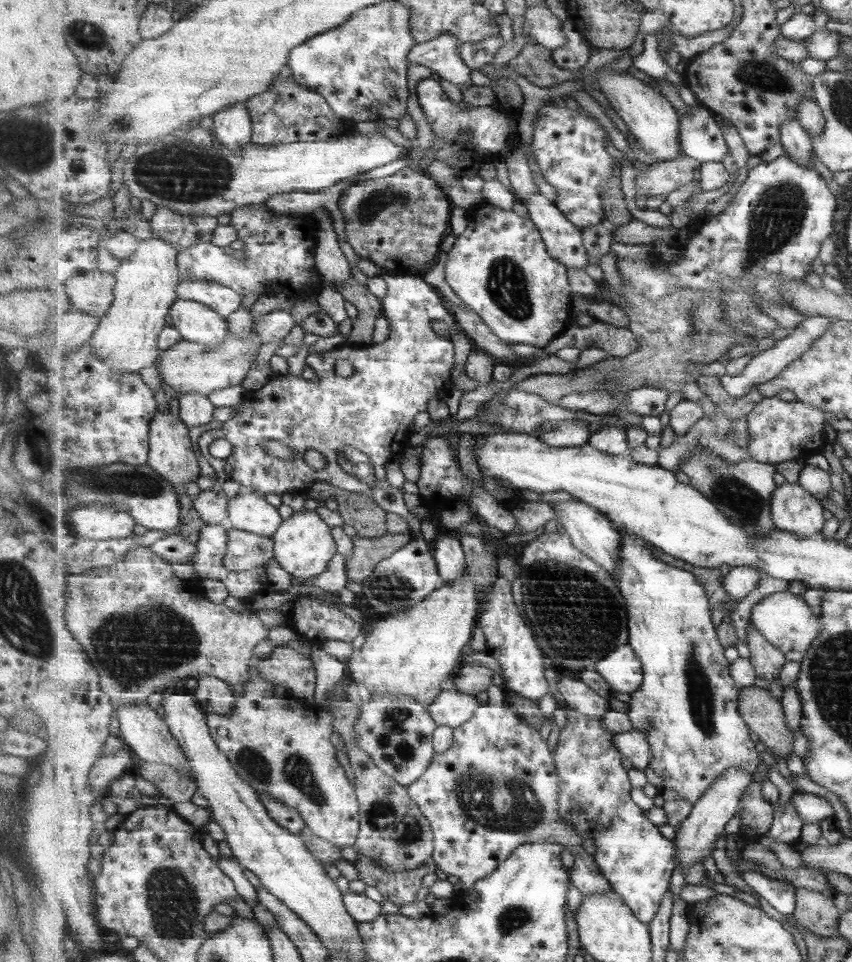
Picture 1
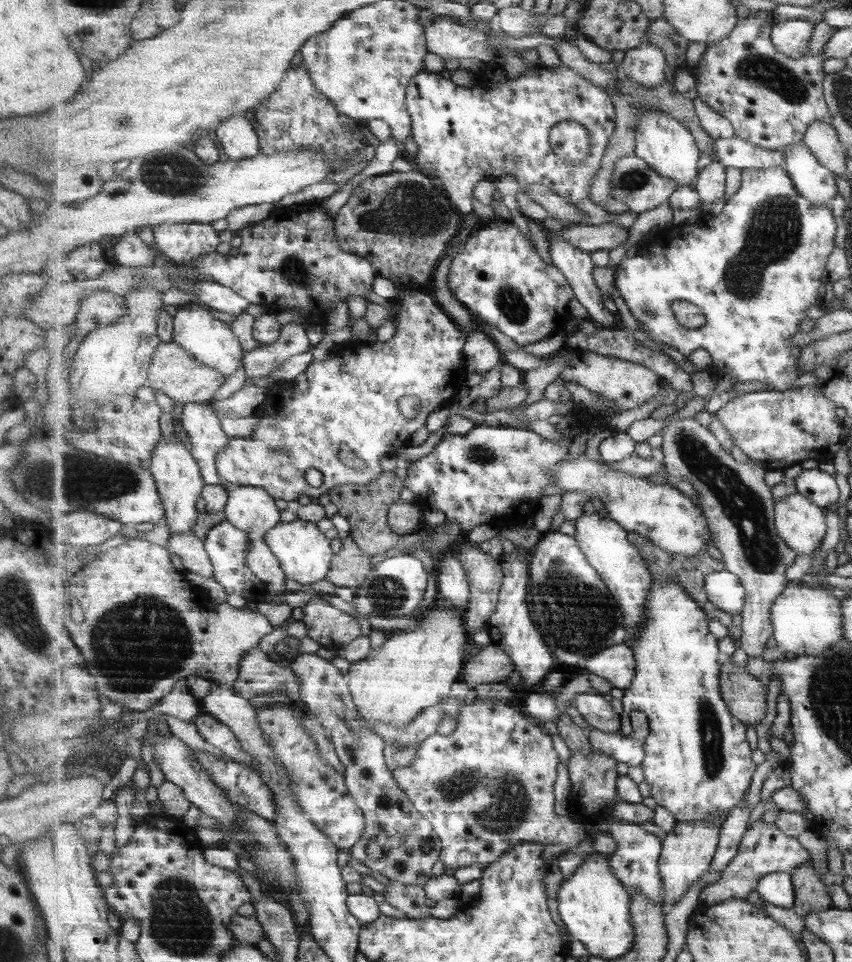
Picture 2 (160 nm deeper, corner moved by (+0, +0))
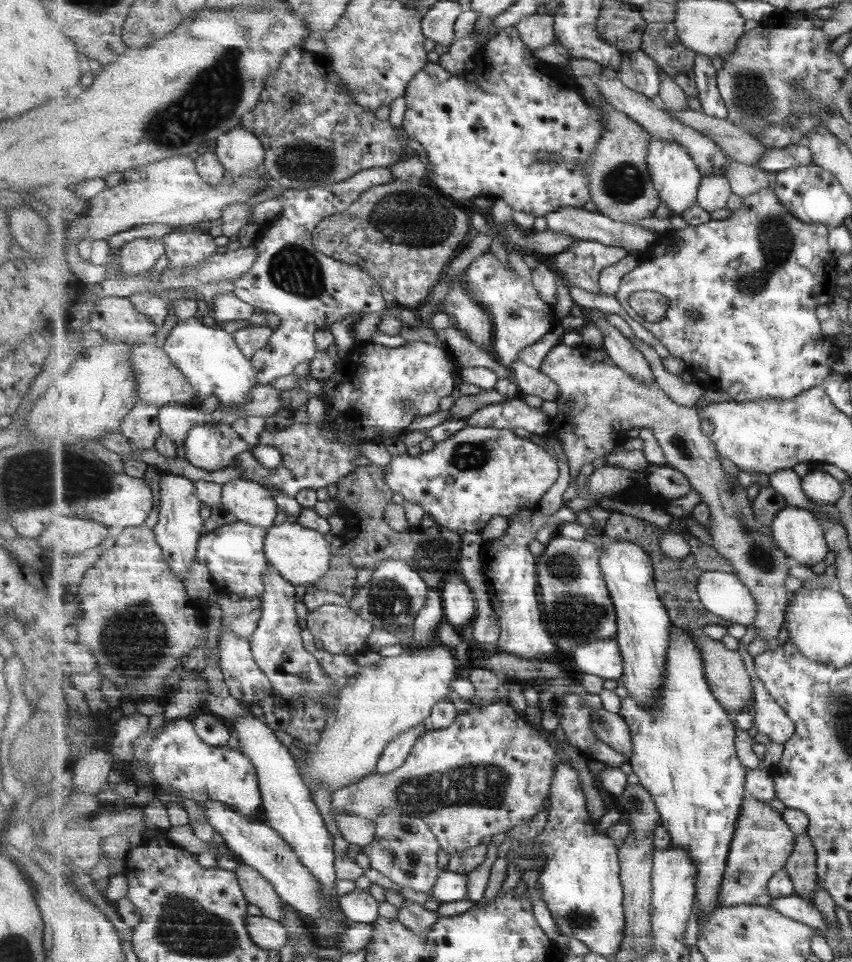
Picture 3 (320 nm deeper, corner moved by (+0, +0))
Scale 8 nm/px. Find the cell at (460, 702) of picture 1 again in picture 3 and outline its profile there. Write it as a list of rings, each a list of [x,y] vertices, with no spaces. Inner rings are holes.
[[[423,722],[414,729],[408,730],[401,734],[394,742],[388,745],[383,753],[381,760],[375,772],[379,774],[391,774],[398,768],[401,768],[413,748],[414,742],[418,739],[419,734],[427,732],[426,724]]]

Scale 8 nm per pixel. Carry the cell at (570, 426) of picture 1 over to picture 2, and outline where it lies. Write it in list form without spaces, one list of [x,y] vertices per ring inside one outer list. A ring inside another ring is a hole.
[[[477,424],[464,435],[446,432],[430,454],[408,466],[404,486],[415,493],[419,504],[440,510],[446,520],[460,524],[465,534],[481,525],[501,528],[534,514],[539,501],[544,497],[543,490],[549,484],[556,484],[552,470],[558,468],[568,456],[567,447],[546,440],[533,431],[504,425],[494,427]]]

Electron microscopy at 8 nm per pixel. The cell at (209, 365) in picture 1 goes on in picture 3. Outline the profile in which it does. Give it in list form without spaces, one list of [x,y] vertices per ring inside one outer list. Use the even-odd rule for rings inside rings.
[[[152,343],[135,345],[130,350],[130,358],[140,400],[164,407],[169,404],[185,404],[196,397],[195,389],[187,382],[185,375],[173,365],[163,346],[155,347]]]

